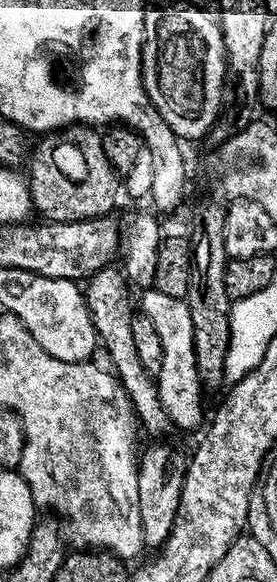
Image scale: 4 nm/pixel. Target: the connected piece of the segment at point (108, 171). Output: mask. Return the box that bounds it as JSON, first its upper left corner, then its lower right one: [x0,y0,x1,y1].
[27,125,116,223]

